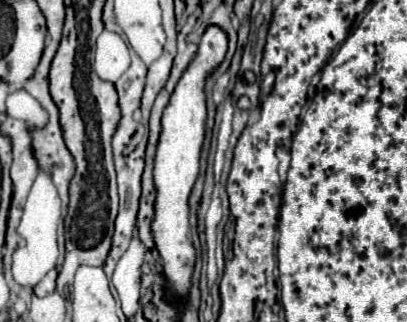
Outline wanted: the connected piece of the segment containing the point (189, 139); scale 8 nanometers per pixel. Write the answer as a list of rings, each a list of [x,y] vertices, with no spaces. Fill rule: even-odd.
[[[207,28],[207,32],[201,36],[199,50],[191,66],[181,76],[179,84],[175,86],[171,100],[163,112],[161,120],[161,138],[155,154],[155,186],[157,186],[157,216],[153,218],[153,236],[157,240],[157,250],[163,260],[163,272],[167,290],[177,296],[187,296],[191,286],[191,272],[195,264],[195,248],[191,240],[187,240],[189,232],[189,194],[199,174],[199,156],[203,146],[203,134],[205,134],[205,78],[207,74],[221,64],[227,52],[227,36],[221,32],[221,28]]]

